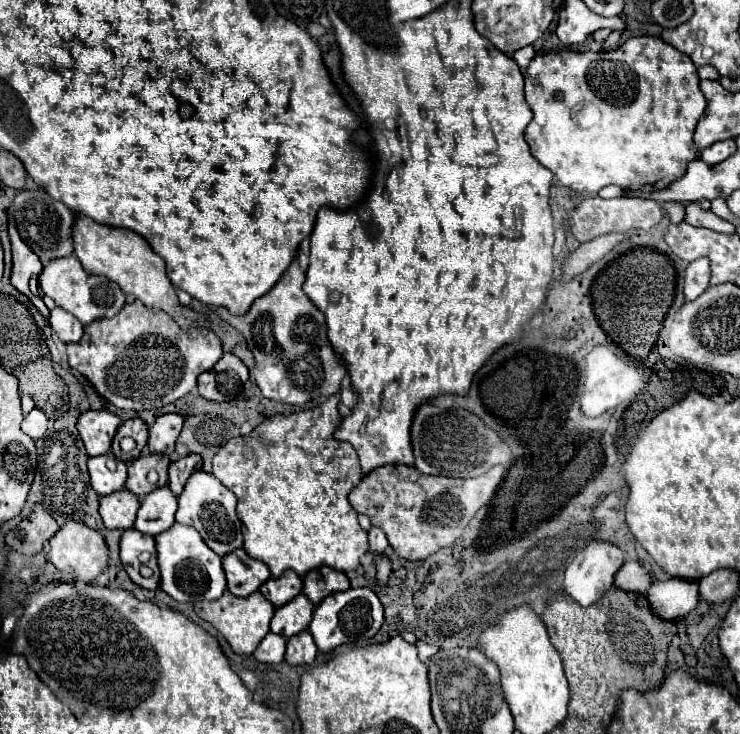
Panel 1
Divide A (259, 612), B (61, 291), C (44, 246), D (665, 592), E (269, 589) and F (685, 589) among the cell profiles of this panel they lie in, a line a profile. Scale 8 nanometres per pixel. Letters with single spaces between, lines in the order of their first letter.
A
B
C
D F
E

